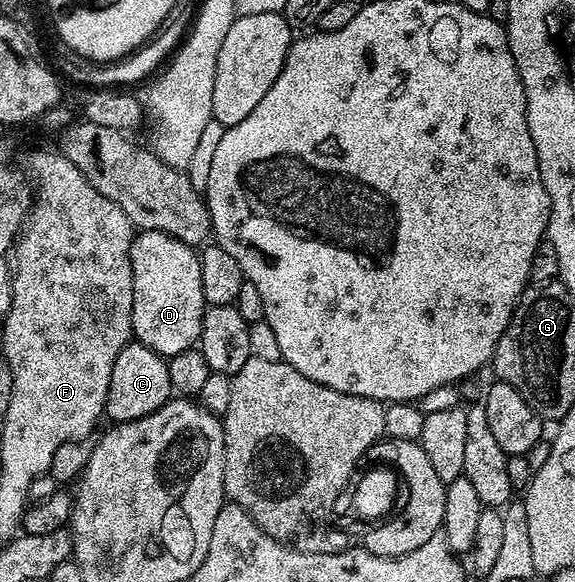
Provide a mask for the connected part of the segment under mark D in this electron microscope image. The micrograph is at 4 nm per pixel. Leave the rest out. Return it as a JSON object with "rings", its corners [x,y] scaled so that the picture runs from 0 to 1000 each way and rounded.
{"rings":[[[247,397],[228,421],[228,469],[231,471],[231,582],[256,593],[273,610],[289,613],[330,601],[350,581],[350,560],[358,519],[348,476],[348,436],[318,414],[275,397]]]}

